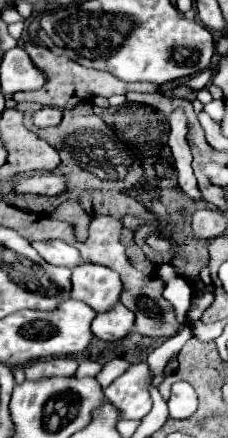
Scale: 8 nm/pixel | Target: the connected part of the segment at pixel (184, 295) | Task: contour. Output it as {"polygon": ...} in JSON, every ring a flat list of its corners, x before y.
{"polygon":[[158,265,158,275,164,281,162,296,172,303,178,321,184,325,191,302,192,285,184,277,180,277,172,265]]}

